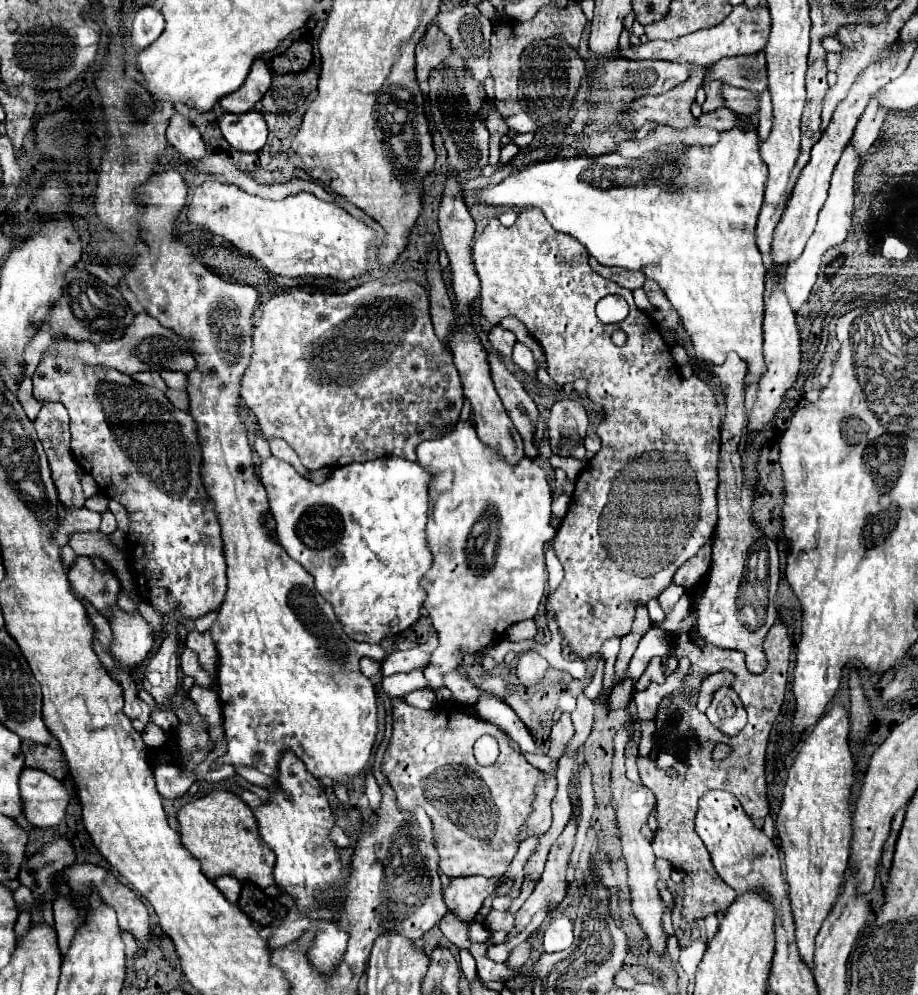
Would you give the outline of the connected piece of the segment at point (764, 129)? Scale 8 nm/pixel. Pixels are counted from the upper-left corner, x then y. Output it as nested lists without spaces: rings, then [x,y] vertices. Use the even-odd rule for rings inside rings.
[[[764,90],[760,94],[760,104],[758,104],[758,136],[760,140],[766,140],[772,128],[772,102],[770,102],[770,92]]]

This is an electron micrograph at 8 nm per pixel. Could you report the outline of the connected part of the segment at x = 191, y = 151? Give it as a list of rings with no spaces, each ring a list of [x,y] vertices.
[[[178,112],[170,118],[168,130],[166,130],[166,140],[180,154],[184,154],[190,160],[200,160],[206,154],[206,148],[204,148],[198,128],[188,120],[188,116],[182,116]]]

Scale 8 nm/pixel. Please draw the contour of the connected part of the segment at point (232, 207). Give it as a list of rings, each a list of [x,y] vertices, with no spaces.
[[[204,182],[196,188],[188,208],[188,220],[208,228],[212,234],[224,236],[234,248],[256,258],[272,274],[288,278],[356,278],[366,272],[368,246],[376,238],[370,226],[352,218],[344,208],[324,202],[314,194],[300,192],[274,202],[222,182]]]

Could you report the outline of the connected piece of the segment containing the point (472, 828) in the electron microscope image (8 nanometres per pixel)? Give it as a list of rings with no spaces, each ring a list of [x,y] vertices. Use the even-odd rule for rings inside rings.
[[[394,698],[392,706],[394,706],[394,726],[390,744],[384,752],[382,774],[394,788],[398,804],[402,808],[414,810],[414,806],[422,806],[430,816],[434,824],[436,850],[440,854],[440,870],[450,878],[502,876],[516,854],[514,838],[524,830],[524,822],[532,812],[532,798],[534,798],[532,792],[534,786],[538,784],[540,770],[528,764],[520,752],[510,748],[508,738],[496,726],[482,722],[472,714],[460,714],[452,704],[446,704],[446,710],[436,712],[434,708],[420,710],[408,706],[402,698]],[[482,734],[494,736],[500,746],[500,756],[492,766],[480,766],[472,754],[472,746]]]

